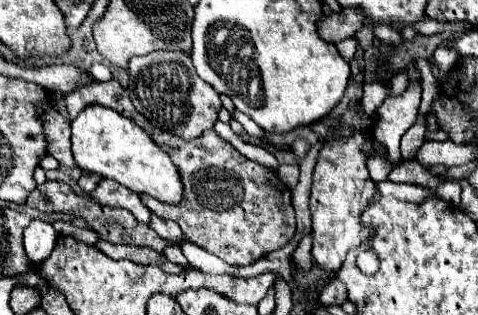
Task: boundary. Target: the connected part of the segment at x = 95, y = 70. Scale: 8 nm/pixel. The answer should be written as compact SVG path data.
M100 63L93 64L87 72L98 81L109 81L113 78L111 71Z

